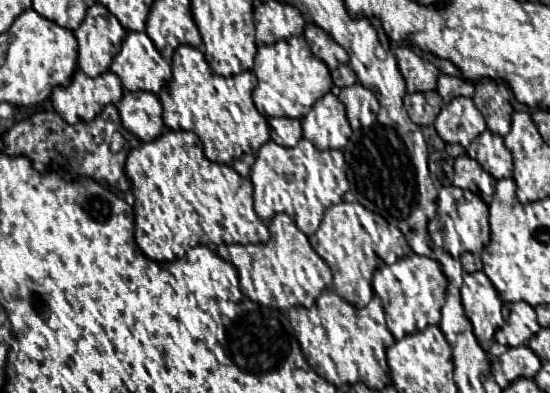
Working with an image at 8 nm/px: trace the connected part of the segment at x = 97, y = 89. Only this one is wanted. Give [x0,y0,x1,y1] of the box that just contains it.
[52,70,122,124]

